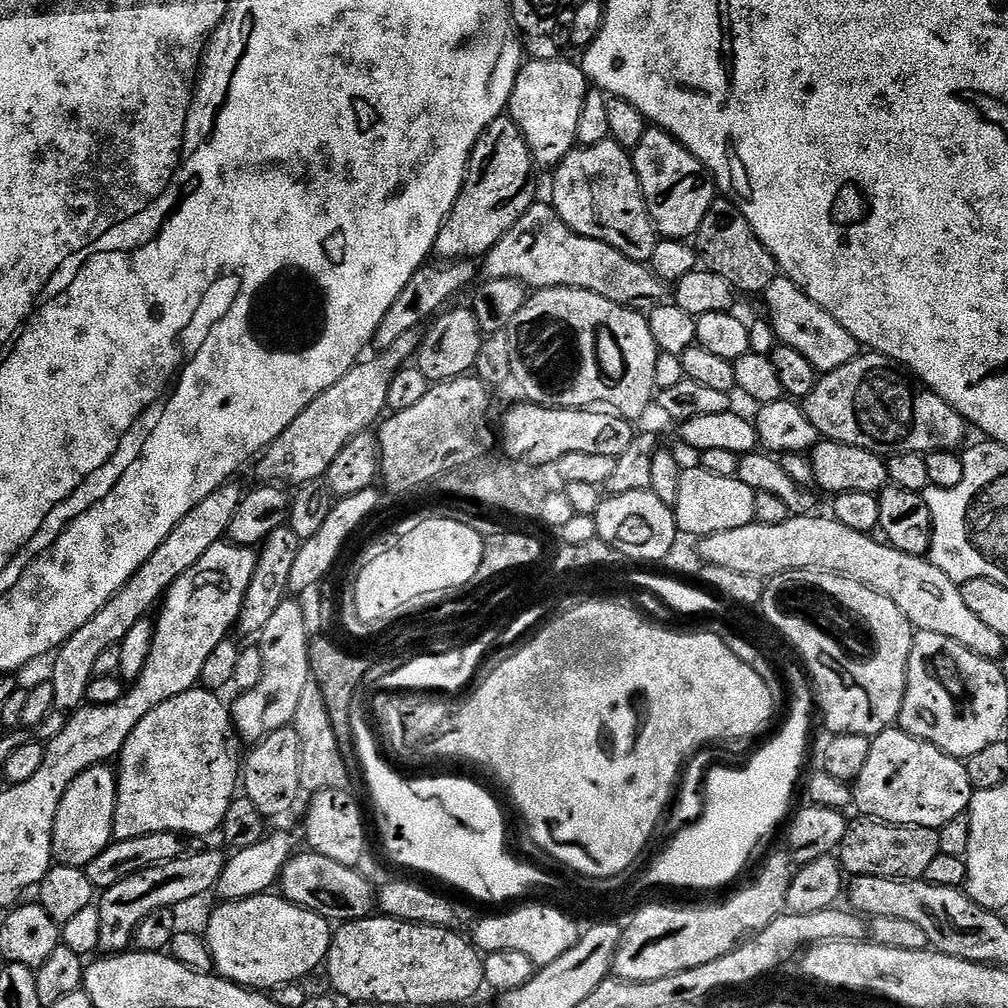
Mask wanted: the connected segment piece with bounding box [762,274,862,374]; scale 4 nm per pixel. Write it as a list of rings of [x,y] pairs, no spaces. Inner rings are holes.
[[[777,274],[766,286],[762,300],[768,307],[766,319],[771,324],[777,341],[802,354],[817,373],[838,370],[838,366],[846,366],[846,362],[861,355],[862,346],[856,341],[854,334],[850,334],[850,330],[846,330],[846,326],[842,326],[829,312],[822,310],[822,306],[811,300],[788,276]]]

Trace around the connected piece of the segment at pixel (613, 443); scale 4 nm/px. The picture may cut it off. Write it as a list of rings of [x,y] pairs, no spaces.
[[[539,402],[516,404],[504,416],[502,448],[509,461],[527,462],[529,465],[551,465],[562,454],[606,454],[618,457],[630,446],[633,425],[623,415],[612,410],[592,408],[558,408]]]

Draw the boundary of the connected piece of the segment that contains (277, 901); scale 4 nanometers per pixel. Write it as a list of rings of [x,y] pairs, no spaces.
[[[265,894],[245,900],[233,899],[221,904],[224,905],[208,920],[206,939],[215,971],[235,984],[241,984],[243,988],[271,990],[283,984],[303,981],[303,976],[310,975],[319,964],[321,967],[327,961],[334,928],[316,912],[292,904],[280,894]]]

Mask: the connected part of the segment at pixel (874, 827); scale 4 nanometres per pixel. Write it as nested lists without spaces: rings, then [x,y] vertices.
[[[871,818],[851,821],[838,849],[840,867],[849,877],[877,876],[895,880],[919,880],[924,877],[930,862],[938,858],[938,831],[926,826],[887,824]]]

